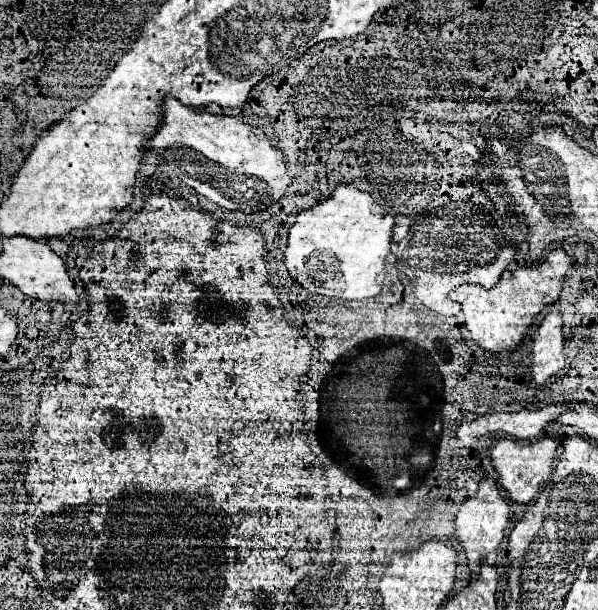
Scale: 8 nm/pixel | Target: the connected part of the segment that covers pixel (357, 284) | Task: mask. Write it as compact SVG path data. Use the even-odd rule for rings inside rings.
M339 184L327 200L321 200L313 208L299 212L289 234L295 236L295 250L301 252L299 256L307 254L309 260L307 264L313 268L313 272L309 272L309 282L311 278L313 282L317 282L317 274L321 272L321 280L327 278L329 282L335 282L335 286L337 284L345 286L345 292L349 292L349 296L343 298L365 300L377 296L383 286L383 280L379 278L369 280L373 278L369 266L385 268L385 258L393 242L393 226L395 226L395 216L389 214L381 204L377 204L369 192L363 192L353 184ZM319 250L341 252L341 254L333 254L335 266L329 262L329 258L327 264L321 264L321 260L317 258Z

